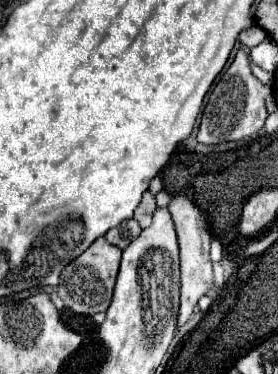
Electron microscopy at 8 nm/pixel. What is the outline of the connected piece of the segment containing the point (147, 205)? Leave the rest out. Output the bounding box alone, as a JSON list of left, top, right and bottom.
[135,192,155,228]

